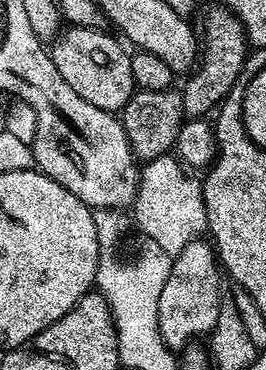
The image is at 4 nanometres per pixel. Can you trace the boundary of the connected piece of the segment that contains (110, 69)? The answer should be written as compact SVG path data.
M69 26L52 39L51 53L55 68L59 68L59 76L63 76L63 80L67 80L67 84L71 84L71 88L83 96L83 100L95 104L95 108L120 112L135 92L131 54L120 37L110 34L105 30Z

